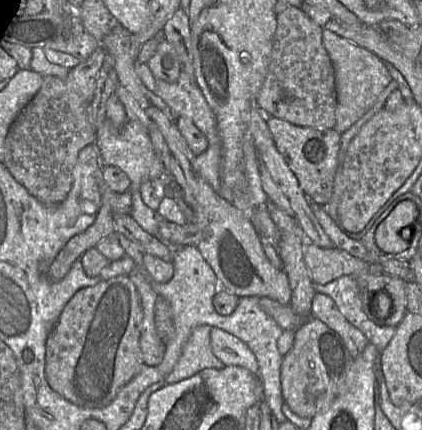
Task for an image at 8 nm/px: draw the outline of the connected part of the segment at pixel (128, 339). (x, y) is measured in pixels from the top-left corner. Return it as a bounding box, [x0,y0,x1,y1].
[45,275,146,408]

